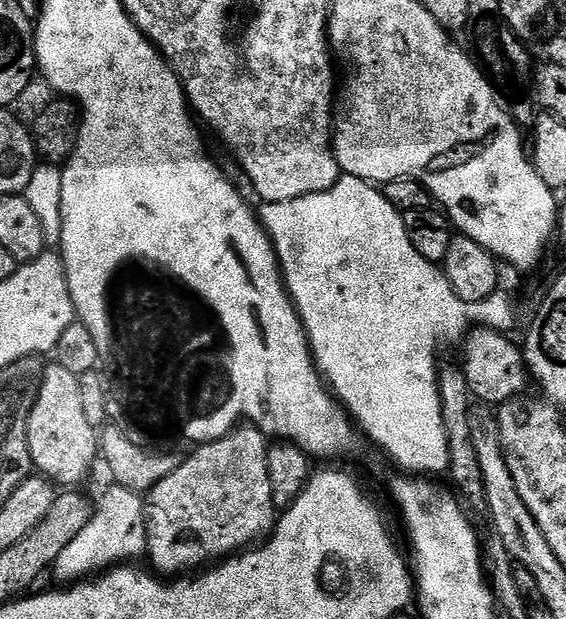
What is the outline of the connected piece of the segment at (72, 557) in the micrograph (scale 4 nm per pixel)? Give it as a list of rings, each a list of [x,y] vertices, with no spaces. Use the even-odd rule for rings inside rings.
[[[110,486],[110,489],[99,498],[93,509],[88,526],[68,542],[68,546],[56,558],[52,565],[62,582],[82,582],[103,570],[115,566],[134,562],[137,556],[145,557],[146,551],[146,509],[144,500],[134,488],[119,488]]]

